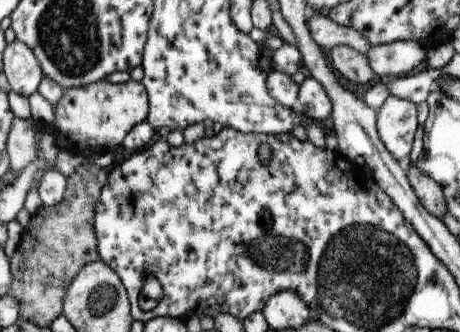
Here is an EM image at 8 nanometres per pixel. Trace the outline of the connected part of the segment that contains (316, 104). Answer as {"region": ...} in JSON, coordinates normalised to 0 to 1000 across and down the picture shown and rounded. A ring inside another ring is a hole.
{"region":[[[670,229],[650,256],[643,313],[654,343],[693,367],[715,355],[722,331],[707,268]]]}

